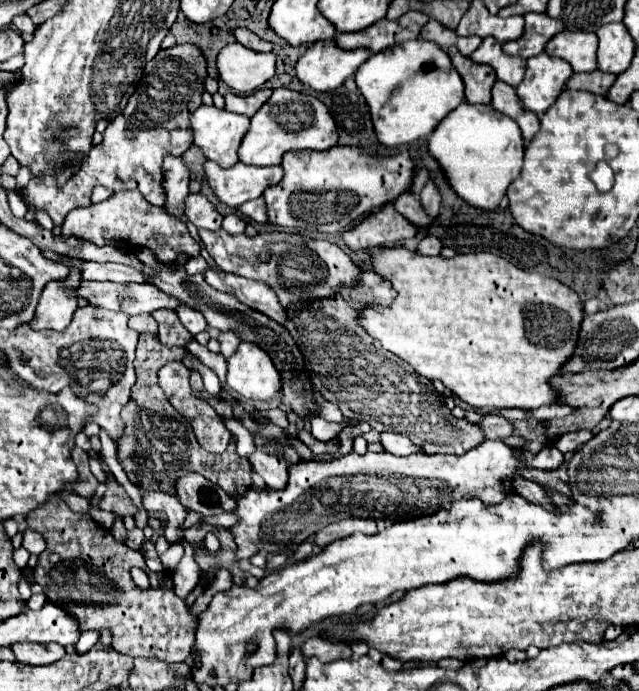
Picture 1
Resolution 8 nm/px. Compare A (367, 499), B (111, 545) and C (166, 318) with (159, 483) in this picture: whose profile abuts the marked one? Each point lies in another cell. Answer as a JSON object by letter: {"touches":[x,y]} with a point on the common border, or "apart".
{"A":{"touches":[245,492]},"B":"apart","C":{"touches":[168,345]}}

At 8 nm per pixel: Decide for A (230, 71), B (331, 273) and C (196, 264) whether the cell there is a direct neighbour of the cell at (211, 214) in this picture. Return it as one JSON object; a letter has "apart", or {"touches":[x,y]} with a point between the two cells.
{"A":"apart","B":{"touches":[210,229]},"C":"apart"}

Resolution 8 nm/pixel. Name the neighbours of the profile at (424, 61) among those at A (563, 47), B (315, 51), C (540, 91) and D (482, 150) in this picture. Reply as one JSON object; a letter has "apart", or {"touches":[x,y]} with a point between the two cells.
{"A":"apart","B":{"touches":[362,63]},"C":"apart","D":{"touches":[443,118]}}

